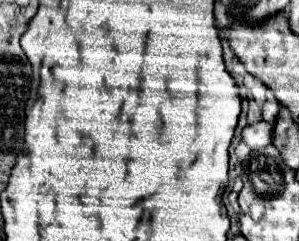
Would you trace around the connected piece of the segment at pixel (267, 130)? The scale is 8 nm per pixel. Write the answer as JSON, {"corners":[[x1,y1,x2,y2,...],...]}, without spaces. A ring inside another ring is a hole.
{"corners":[[258,121,254,125,246,125,242,129,242,141,250,149,264,149,272,143,272,125,266,121]]}

